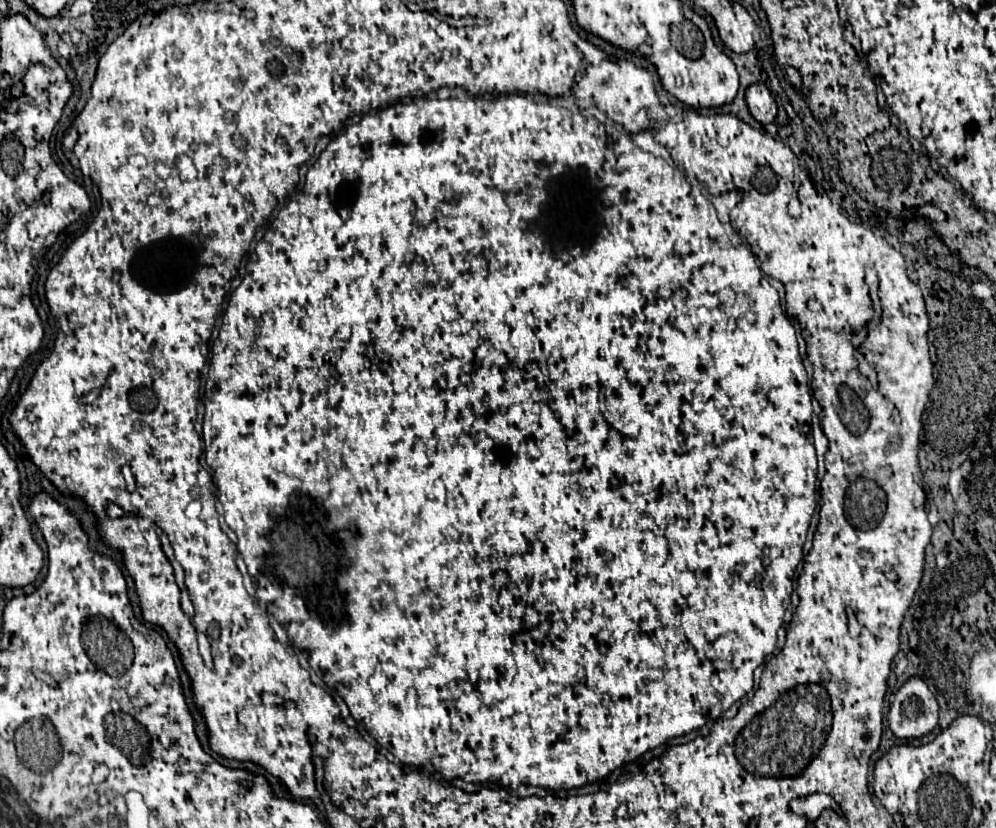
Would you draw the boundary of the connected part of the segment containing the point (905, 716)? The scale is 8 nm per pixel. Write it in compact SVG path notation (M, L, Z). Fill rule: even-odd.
M909 677L893 695L887 715L889 729L899 739L913 739L929 733L937 725L939 707L921 677Z

